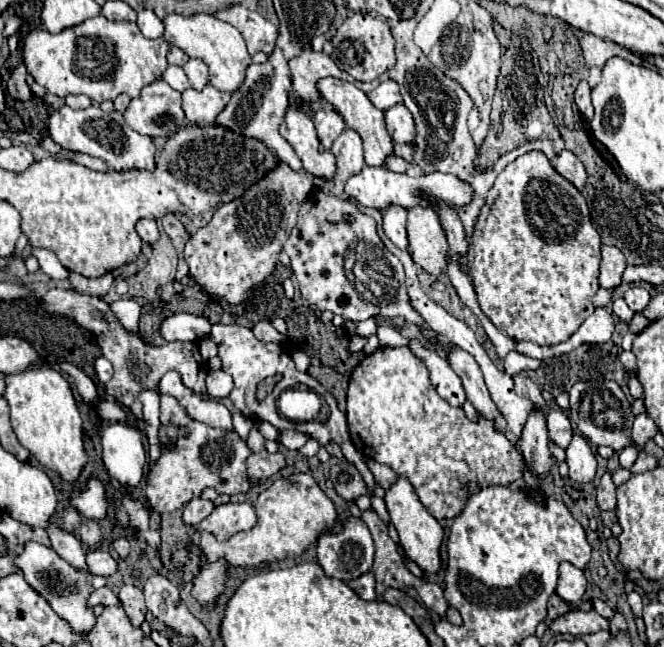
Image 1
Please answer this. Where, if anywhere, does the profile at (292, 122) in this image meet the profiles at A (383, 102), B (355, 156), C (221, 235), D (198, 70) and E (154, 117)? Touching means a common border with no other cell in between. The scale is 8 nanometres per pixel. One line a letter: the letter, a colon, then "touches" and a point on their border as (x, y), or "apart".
A: apart
B: touches (335, 165)
C: touches (308, 172)
D: apart
E: apart

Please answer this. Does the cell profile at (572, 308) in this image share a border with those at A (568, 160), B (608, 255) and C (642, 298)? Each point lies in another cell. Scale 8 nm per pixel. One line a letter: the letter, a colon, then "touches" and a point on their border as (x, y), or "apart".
A: touches (564, 177)
B: touches (599, 266)
C: apart

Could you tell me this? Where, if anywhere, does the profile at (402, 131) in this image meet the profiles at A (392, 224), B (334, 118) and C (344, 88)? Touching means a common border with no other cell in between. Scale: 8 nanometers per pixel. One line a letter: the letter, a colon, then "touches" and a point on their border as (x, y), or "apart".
A: apart
B: apart
C: touches (386, 128)

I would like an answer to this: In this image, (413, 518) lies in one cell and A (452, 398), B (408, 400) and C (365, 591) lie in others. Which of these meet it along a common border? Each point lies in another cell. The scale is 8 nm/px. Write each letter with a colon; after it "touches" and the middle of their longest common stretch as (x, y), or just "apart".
A: apart
B: touches (419, 499)
C: apart

